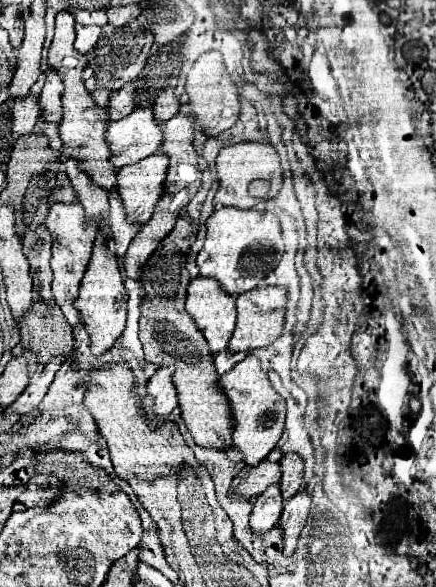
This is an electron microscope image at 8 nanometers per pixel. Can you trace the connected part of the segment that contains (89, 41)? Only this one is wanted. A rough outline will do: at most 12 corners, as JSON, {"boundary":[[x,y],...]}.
{"boundary":[[83,26],[77,30],[74,46],[87,54],[101,35],[100,26]]}

